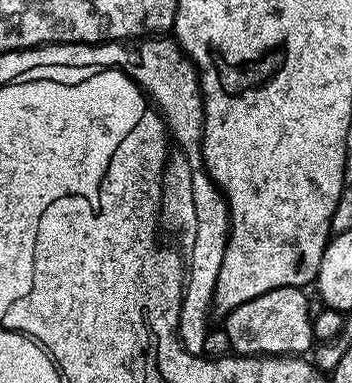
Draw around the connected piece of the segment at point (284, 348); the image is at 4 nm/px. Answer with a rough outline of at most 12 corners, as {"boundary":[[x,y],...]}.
{"boundary":[[277,287],[225,316],[229,350],[301,356],[311,300]]}

